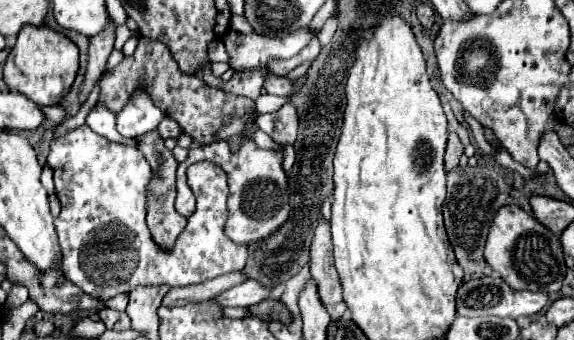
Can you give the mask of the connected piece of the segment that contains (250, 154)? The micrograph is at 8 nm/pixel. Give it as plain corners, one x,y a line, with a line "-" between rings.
226,141
190,147
186,161
178,165
178,173
176,173
176,211
184,217
188,218
192,215
196,205
195,195
187,184
186,169
188,169
188,165
198,163
198,161
214,161
228,175
230,217
226,223
226,235
232,241
236,241
236,243
260,241
260,239
268,237
270,233
274,233
288,219
290,189
288,189
286,175
282,171
282,153
260,149
260,147
256,147
254,141
244,141
240,151
236,151
236,153
230,151

